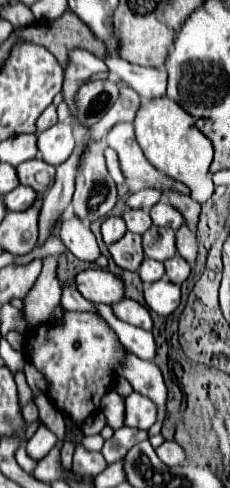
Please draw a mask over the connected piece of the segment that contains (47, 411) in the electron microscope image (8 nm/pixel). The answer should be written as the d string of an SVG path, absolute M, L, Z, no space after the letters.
M38 395L35 403L38 407L39 419L56 434L58 442L63 444L66 430L63 415L49 403L47 395Z

